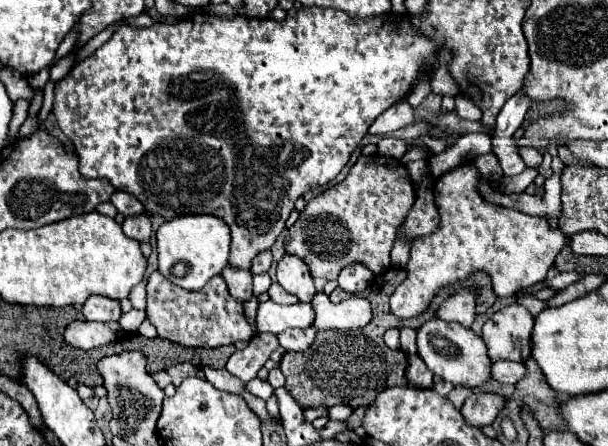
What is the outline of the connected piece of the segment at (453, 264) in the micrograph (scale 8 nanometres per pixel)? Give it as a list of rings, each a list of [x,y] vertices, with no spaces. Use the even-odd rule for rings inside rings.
[[[465,163],[439,177],[433,187],[441,215],[439,229],[429,237],[417,237],[407,265],[407,279],[391,295],[391,311],[401,317],[421,315],[441,285],[465,279],[475,271],[485,271],[493,279],[497,297],[511,297],[523,287],[533,287],[547,277],[557,253],[567,237],[559,229],[549,229],[543,217],[531,217],[515,209],[487,203],[477,191],[479,171]]]

